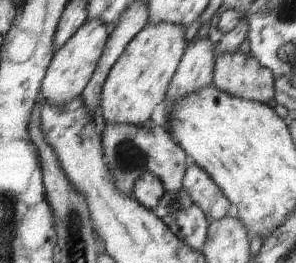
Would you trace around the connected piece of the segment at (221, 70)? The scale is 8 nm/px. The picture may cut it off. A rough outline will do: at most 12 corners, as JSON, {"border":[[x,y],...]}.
{"border":[[241,51],[214,63],[212,85],[261,104],[274,100],[275,79]]}

